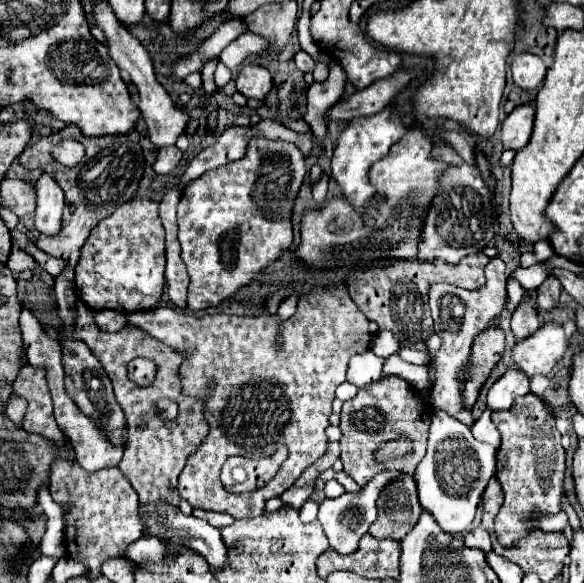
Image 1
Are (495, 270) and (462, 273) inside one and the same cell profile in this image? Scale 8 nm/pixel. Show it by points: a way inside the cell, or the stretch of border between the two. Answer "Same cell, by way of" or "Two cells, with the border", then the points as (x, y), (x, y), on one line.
Two cells, with the border (429, 295), (430, 287), (436, 283), (455, 284), (455, 286), (465, 290), (479, 289), (482, 285), (485, 285), (485, 266), (489, 259)

